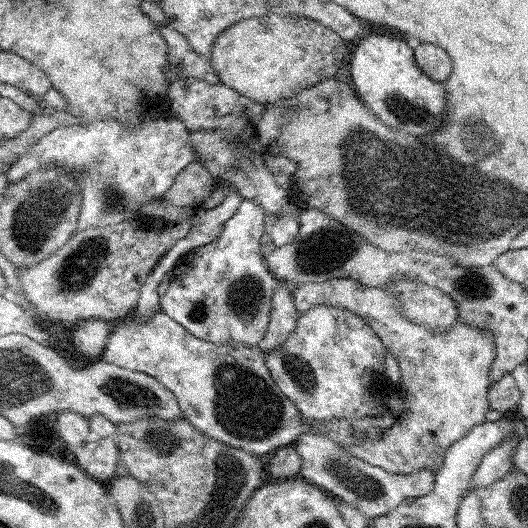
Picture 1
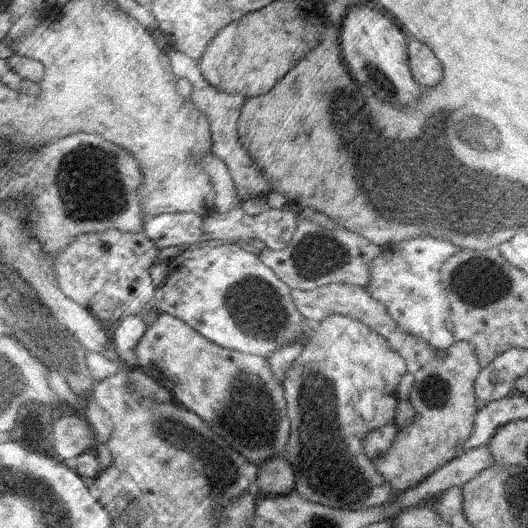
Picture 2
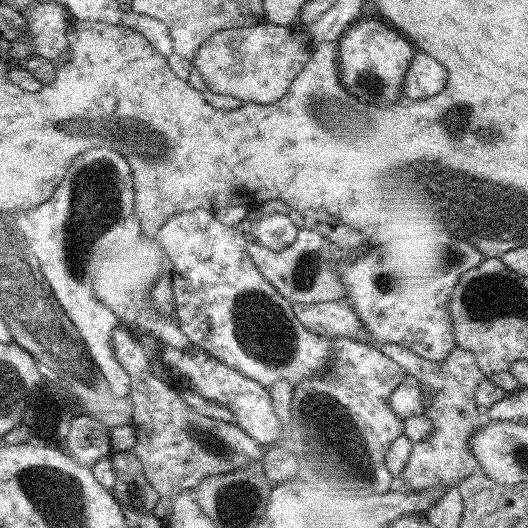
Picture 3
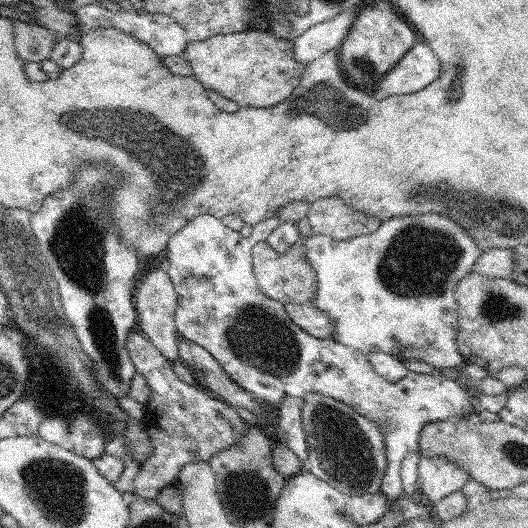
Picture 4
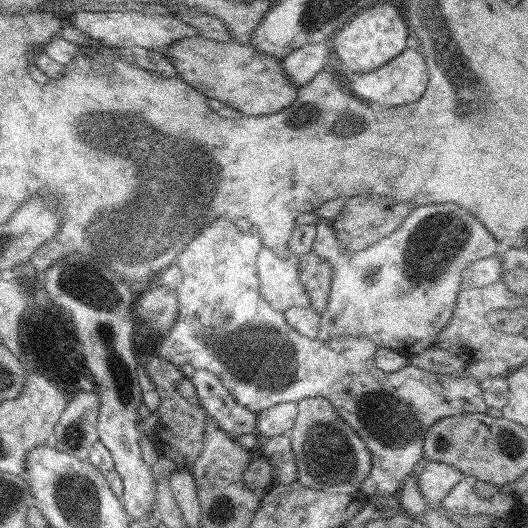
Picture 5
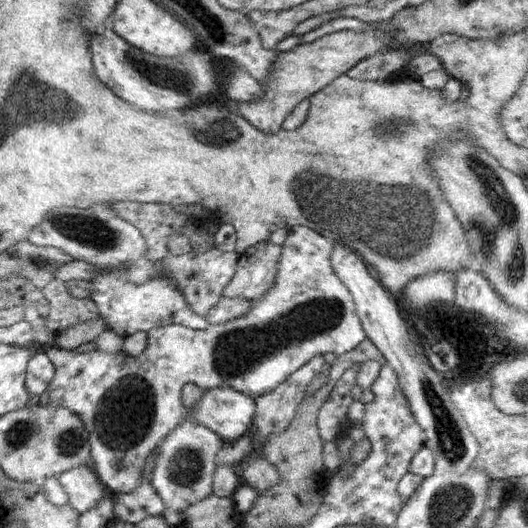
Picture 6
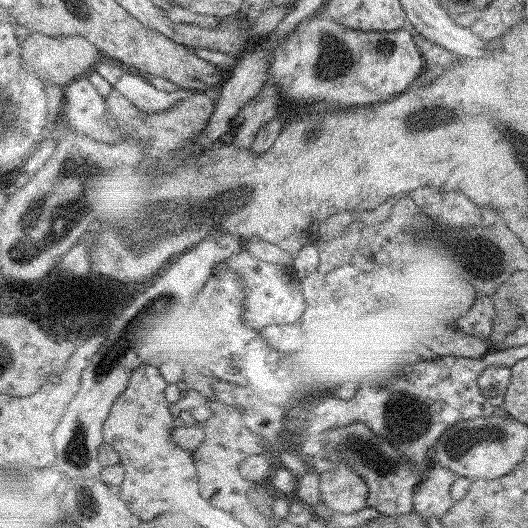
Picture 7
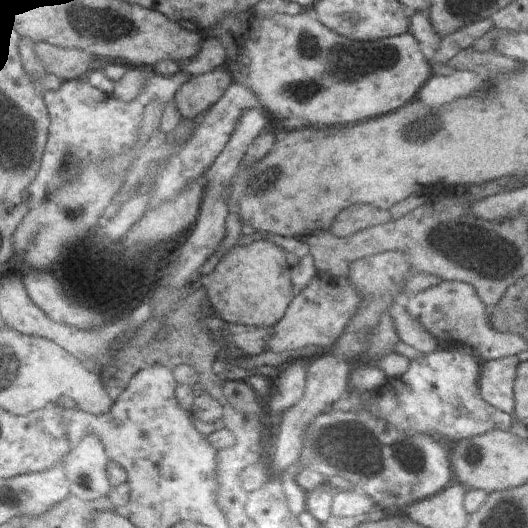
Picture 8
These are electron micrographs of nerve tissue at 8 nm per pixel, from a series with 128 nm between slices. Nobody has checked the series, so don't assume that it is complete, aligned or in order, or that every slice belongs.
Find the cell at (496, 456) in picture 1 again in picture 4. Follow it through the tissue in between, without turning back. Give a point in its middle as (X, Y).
(311, 520)

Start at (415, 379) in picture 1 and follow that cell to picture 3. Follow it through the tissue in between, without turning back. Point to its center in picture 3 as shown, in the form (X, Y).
(449, 389)

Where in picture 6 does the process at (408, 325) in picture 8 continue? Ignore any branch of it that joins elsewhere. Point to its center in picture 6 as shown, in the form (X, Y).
(86, 332)

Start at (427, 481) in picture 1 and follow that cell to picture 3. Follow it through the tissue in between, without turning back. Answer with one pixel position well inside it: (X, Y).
(342, 423)

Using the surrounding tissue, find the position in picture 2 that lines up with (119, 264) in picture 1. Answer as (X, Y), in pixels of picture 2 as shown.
(108, 256)

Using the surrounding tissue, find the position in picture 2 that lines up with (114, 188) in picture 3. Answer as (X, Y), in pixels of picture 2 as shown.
(107, 188)

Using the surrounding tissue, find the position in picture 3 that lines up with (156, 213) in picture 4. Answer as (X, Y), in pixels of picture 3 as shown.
(152, 217)

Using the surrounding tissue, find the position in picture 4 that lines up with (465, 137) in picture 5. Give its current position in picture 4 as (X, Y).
(464, 129)

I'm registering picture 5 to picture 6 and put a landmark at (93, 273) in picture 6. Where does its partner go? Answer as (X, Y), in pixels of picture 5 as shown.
(444, 280)

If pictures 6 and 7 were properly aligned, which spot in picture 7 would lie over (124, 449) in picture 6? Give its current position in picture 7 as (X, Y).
(398, 449)

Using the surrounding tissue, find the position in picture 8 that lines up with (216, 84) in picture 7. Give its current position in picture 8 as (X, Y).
(212, 65)

